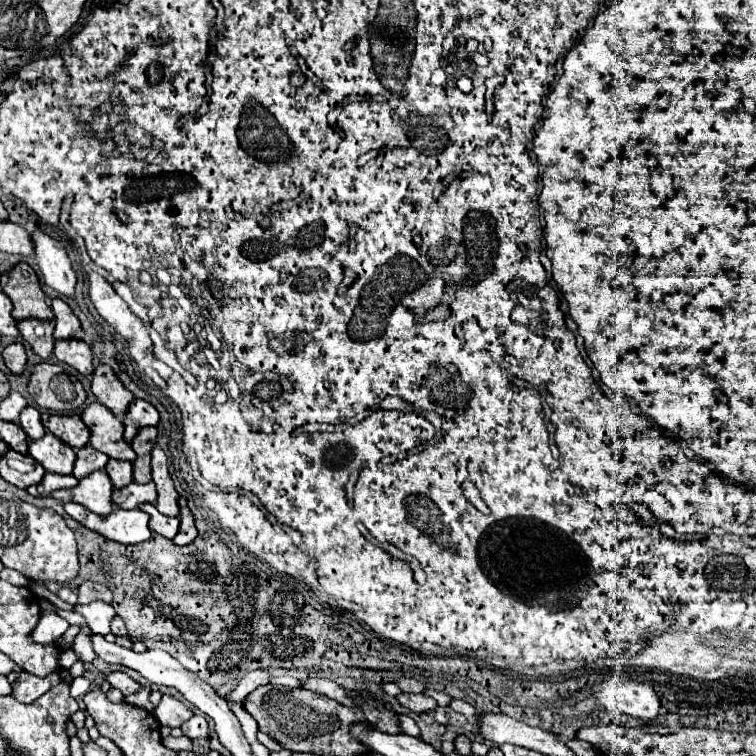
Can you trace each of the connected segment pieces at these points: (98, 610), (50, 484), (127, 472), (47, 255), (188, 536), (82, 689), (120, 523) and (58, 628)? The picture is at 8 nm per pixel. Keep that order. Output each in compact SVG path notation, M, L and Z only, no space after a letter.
M100 600L86 604L86 606L76 604L74 610L86 618L92 634L100 634L100 636L106 636L110 632L110 622L112 622L112 618L116 618L114 608L106 602L100 602Z
M46 472L44 478L42 478L42 482L40 482L40 488L42 488L42 494L50 494L50 492L54 492L58 488L74 488L76 484L78 484L78 480L72 474L62 476L62 474L50 474L50 472Z
M108 460L106 474L110 476L114 488L122 488L132 482L132 464L124 460Z
M40 230L32 234L32 240L36 246L36 260L42 270L44 284L66 298L74 298L76 272L72 270L64 246Z
M180 498L178 504L180 504L180 530L178 530L178 536L174 538L174 544L186 546L198 536L198 530L194 526L194 516L190 514L190 508L186 506L186 500Z
M78 676L78 678L74 678L72 680L72 684L70 684L70 694L74 696L74 698L80 698L82 694L86 694L90 690L90 682L84 678L84 676Z
M66 502L64 510L82 526L92 532L106 536L108 540L122 542L122 544L138 544L150 538L148 516L142 510L120 510L116 508L108 516L98 516L76 502Z
M42 612L40 622L38 622L31 639L34 642L42 642L42 644L50 644L54 642L58 636L62 636L68 630L68 622L64 618L60 618L56 612Z

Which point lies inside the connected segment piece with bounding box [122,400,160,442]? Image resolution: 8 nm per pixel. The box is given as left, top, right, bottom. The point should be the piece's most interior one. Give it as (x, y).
(139, 414)

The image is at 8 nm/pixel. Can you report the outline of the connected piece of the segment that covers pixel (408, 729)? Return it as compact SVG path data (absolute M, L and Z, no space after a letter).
M398 714L398 720L400 720L400 726L402 726L402 730L404 730L406 734L420 738L420 728L418 728L418 724L416 724L416 722L414 722L410 716Z

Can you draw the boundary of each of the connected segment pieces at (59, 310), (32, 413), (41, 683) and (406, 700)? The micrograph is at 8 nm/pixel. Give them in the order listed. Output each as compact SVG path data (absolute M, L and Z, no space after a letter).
M54 298L52 300L52 312L54 312L54 324L56 324L56 328L54 328L56 340L70 340L70 338L80 340L84 336L78 318L72 314L72 310L68 308L66 302Z
M28 406L28 408L22 410L18 422L20 422L22 430L26 432L26 436L28 436L30 440L42 438L42 436L46 434L46 428L44 428L42 422L40 422L40 412L38 412L36 408L32 408L32 406Z
M20 672L20 674L8 674L8 682L12 684L12 696L20 702L34 702L36 698L40 698L44 692L48 692L50 688L54 688L58 682L62 682L62 678L58 674L50 674L50 676L34 676L28 672Z
M400 694L398 702L406 708L410 708L412 712L432 712L434 708L438 708L438 702L426 694Z

